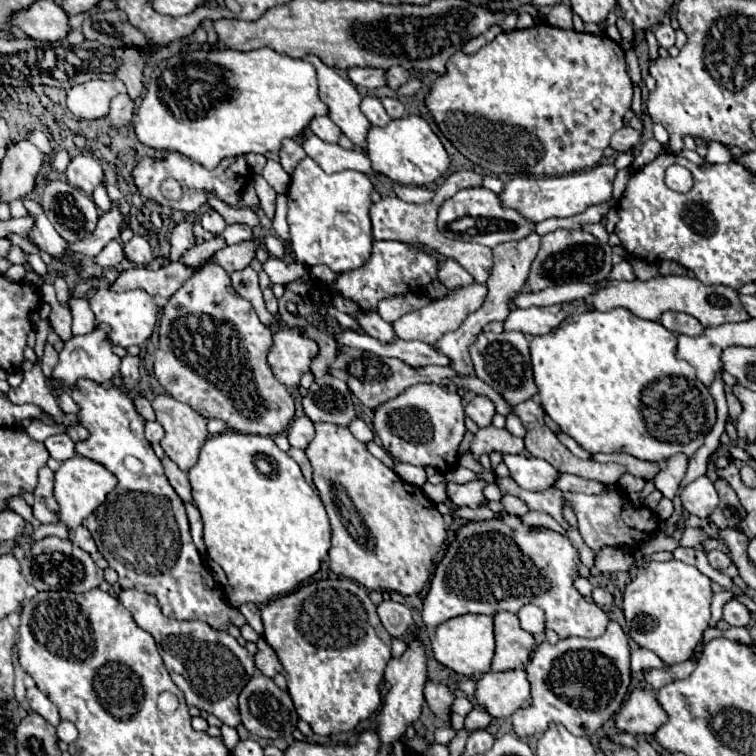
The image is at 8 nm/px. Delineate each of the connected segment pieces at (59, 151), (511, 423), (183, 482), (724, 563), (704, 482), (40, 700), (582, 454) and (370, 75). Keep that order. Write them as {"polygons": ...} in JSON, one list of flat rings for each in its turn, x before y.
{"polygons":[[[54,148,54,158,52,158,52,166,58,170,58,172,64,172,66,166,68,166,68,160,70,156,66,154,64,148]],[[510,414,508,418,506,418,506,428,514,434,514,436,526,436,526,428,524,428,524,424,514,416,514,414]],[[168,456,162,458,162,464,164,464,164,472,166,472,172,488,178,492,178,496,180,496,184,502,192,502,192,504,194,504,192,488,190,488,190,482,188,482,188,474,182,472]],[[710,550,708,552,708,562,716,570,724,570,724,568,728,568,732,564,732,560,724,552,720,552,720,550]],[[700,476,698,480,684,486,680,490,680,498,682,498,684,510,688,514,694,514,700,518,708,518,712,514,712,510,718,506,716,488,706,476]],[[26,676,26,700,30,704,30,708,34,712,38,712,40,716,44,716,44,720,48,720,52,726,58,726,60,722,60,712,56,708,56,704,52,704,40,690,38,686,34,684,34,680,30,676]],[[556,432,556,436,558,436,558,440,574,454,574,456,578,456,578,458,582,458,582,460,586,460,586,458,590,458,590,454,574,440,574,438,570,438,566,432]],[[354,66,348,68,348,78,356,84,356,86,364,86,364,88,378,88,384,86,384,72,378,68,368,68,368,66]]]}

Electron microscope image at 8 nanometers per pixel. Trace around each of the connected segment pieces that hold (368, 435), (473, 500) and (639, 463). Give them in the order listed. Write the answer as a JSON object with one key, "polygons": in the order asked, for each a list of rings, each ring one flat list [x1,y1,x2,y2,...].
{"polygons":[[[356,418,356,420,348,426,348,430,350,430,360,442,370,442,370,440,374,440,374,432,372,432,370,426,368,426,364,420,360,420,360,418]],[[474,480,468,484,456,484,456,482,448,482,446,484,446,494,452,500,454,506,470,506,470,508,478,508,484,502,484,494,482,488,486,486,486,482,482,480]],[[592,454,592,460,596,460,596,462,618,462,618,464,624,464,630,474,640,476,644,480,652,478,658,472,658,466,654,462,638,460,638,458,630,456,630,454]]]}

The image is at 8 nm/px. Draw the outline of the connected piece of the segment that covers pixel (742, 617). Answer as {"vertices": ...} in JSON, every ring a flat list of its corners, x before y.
{"vertices":[[730,600,724,604,722,608,722,618,730,624,730,626,748,626,750,622,750,612,744,604,740,604,738,600]]}

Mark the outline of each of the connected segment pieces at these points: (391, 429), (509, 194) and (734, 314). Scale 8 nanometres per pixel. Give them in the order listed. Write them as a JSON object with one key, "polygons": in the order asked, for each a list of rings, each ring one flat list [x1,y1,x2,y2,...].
{"polygons":[[[416,384,374,410,374,432,386,452,412,466,432,466,448,472,458,464,458,446,464,438,464,406,456,392,436,384]],[[598,164,586,172,574,172,564,176,517,175,508,182,504,182,504,190,498,194,498,198,504,208,516,210,520,216,524,216,530,222,542,222,548,218,570,218,570,216,582,214,588,206,610,200,614,176,616,176,616,168,610,164]],[[656,276,648,282,640,282,640,280,618,282,618,280,608,278,608,284,602,286,588,300,590,300,592,308,596,308,596,310,628,308,632,314,636,314,644,320,658,320,658,316,666,310,686,312,686,314,698,318,702,326,720,326,726,322,740,322,740,320,750,318,740,304,736,288,722,286,722,284,706,286,698,278,690,278,690,276]]]}

